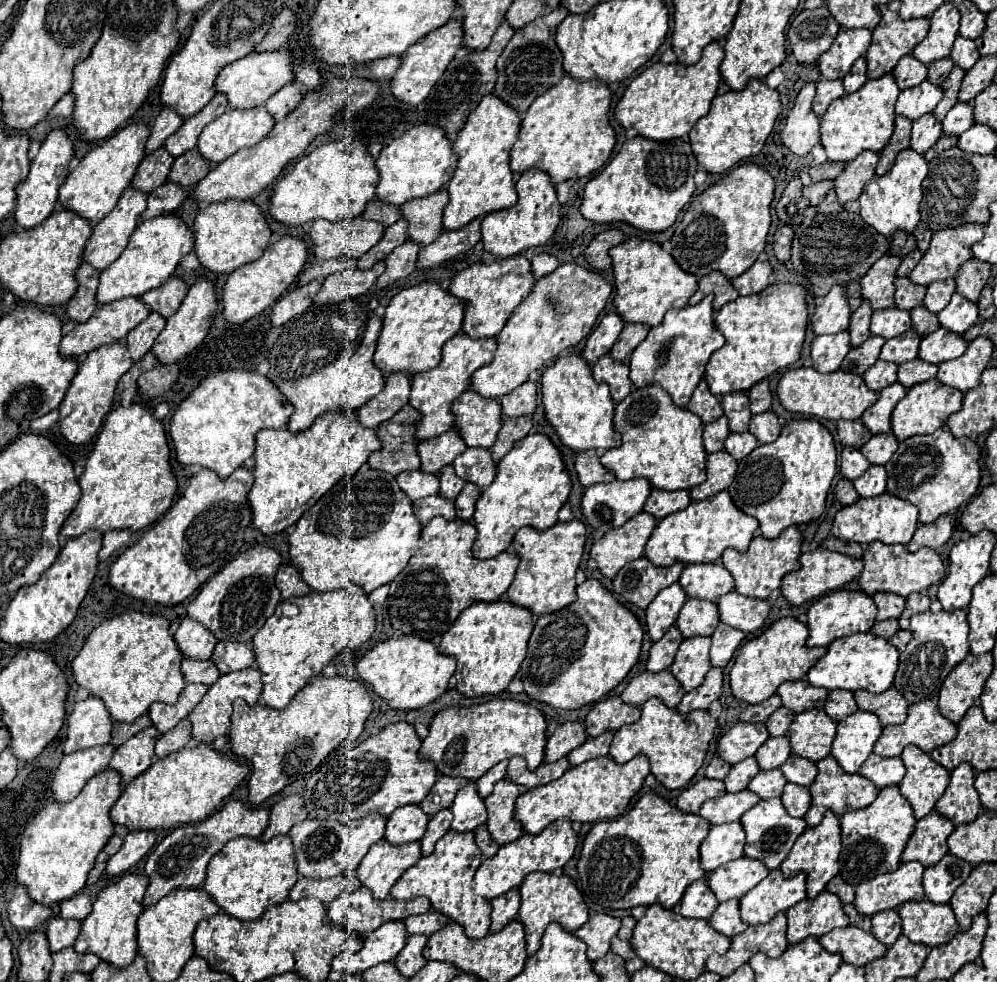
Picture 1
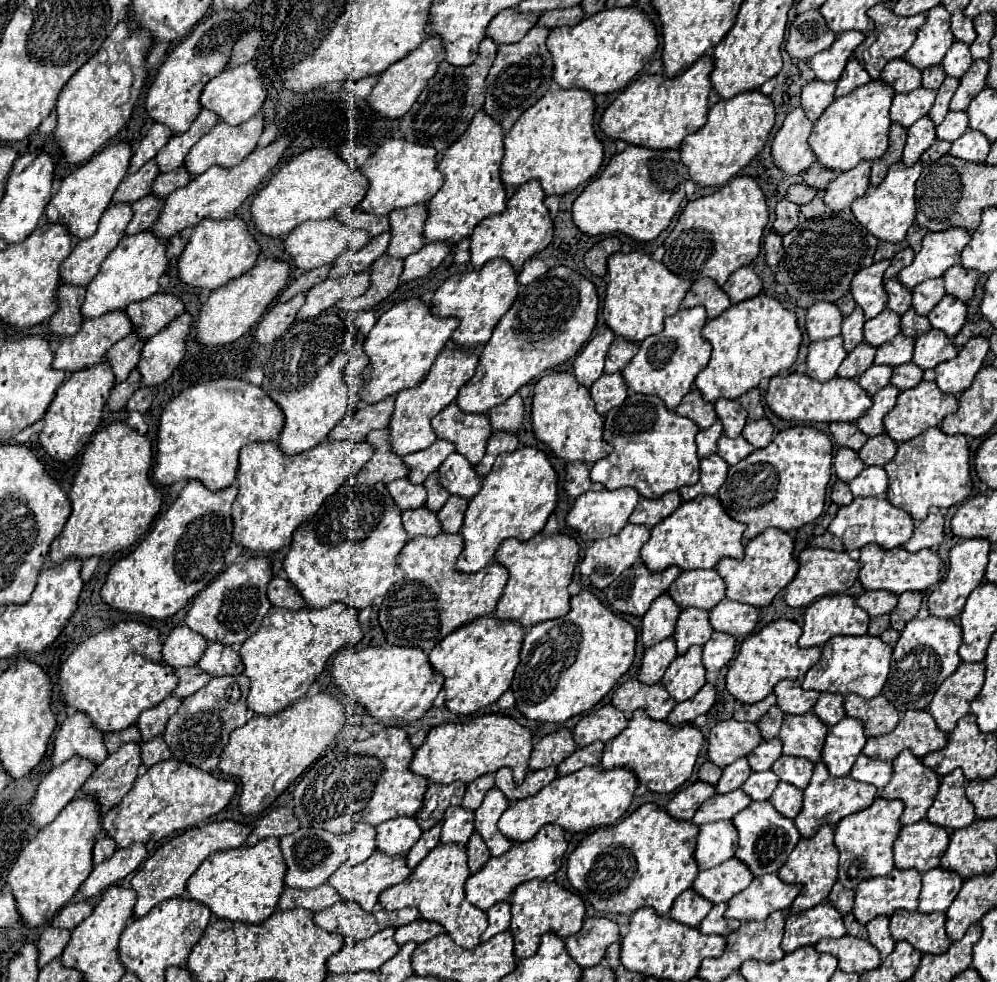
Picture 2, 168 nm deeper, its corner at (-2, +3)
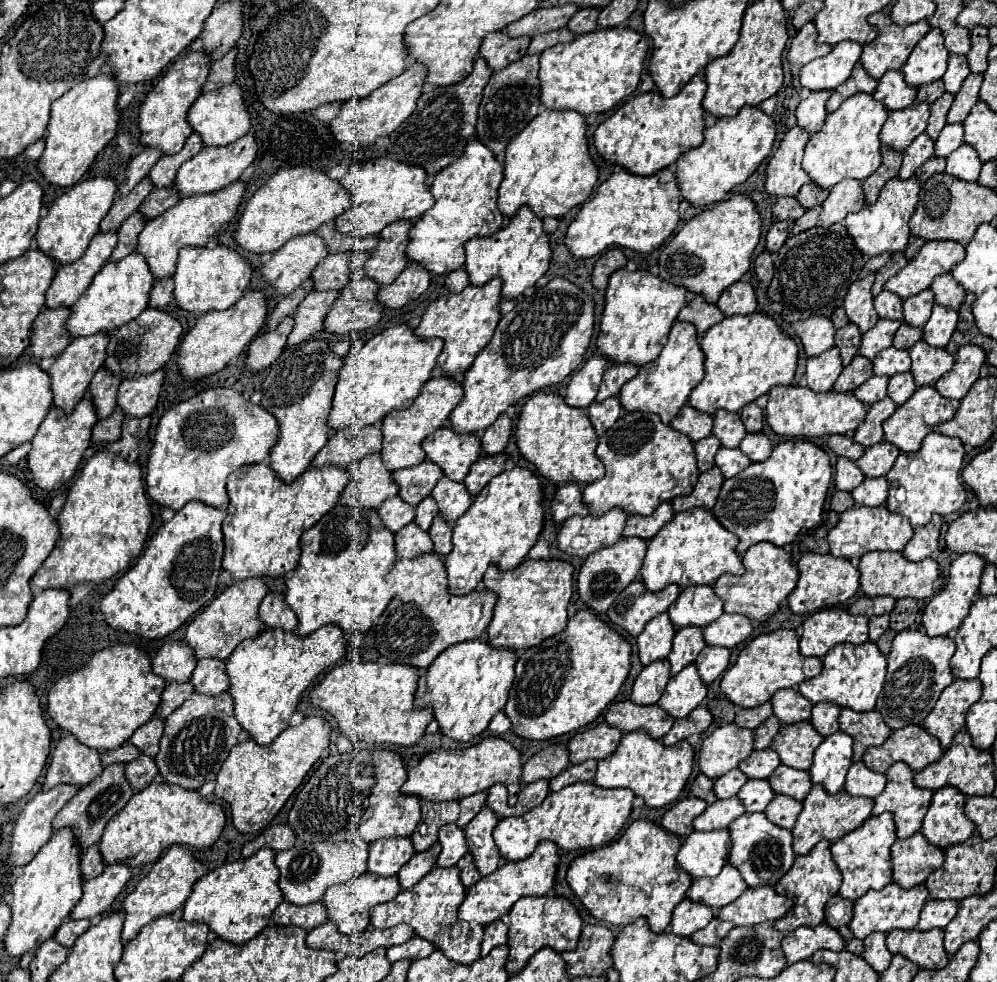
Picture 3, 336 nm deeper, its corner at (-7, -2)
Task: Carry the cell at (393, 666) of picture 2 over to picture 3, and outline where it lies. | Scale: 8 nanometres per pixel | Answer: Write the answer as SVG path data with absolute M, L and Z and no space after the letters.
M345 662L341 666L331 668L321 684L317 684L311 690L311 702L329 712L335 720L337 726L343 730L345 736L349 736L353 742L363 740L363 742L389 742L389 744L401 744L401 746L411 746L415 744L427 724L433 720L433 712L429 708L413 708L415 700L415 690L417 690L417 680L419 672L413 672L413 668L405 668L405 664L377 664L377 662Z

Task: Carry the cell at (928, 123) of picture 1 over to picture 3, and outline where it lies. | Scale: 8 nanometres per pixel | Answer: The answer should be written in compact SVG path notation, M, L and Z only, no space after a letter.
M925 132L919 134L903 152L903 166L901 166L899 178L901 180L911 178L915 174L915 170L933 156L933 152L935 152L935 142Z

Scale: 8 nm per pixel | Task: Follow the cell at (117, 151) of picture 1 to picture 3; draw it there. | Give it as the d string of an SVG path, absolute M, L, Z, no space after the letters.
M95 176L81 180L71 186L65 194L61 194L49 208L49 214L39 222L37 244L39 250L53 256L61 264L69 264L81 258L91 242L91 238L99 232L99 222L109 212L113 198L117 194L117 182L111 176Z

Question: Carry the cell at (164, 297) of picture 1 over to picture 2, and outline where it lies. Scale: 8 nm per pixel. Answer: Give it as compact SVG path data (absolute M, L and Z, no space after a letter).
M156 293L152 299L146 299L144 303L132 303L124 309L128 319L132 321L132 331L140 335L138 339L148 341L156 333L160 333L166 325L170 325L176 317L184 313L184 305L174 295Z

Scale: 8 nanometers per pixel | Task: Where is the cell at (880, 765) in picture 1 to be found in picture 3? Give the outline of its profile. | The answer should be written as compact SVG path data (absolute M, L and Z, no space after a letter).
M855 762L849 768L847 780L845 780L845 790L853 796L865 796L865 798L875 798L881 794L885 788L885 774L875 774L865 766L865 762Z

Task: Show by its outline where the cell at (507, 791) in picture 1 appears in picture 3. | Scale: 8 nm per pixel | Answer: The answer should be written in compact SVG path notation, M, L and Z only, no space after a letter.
M483 806L481 812L465 826L465 838L469 844L469 852L473 854L481 876L495 872L503 862L499 848L491 836L497 822L499 820L493 818L493 810Z

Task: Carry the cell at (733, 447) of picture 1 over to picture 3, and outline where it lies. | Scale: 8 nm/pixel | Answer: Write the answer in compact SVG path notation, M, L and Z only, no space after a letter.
M721 446L717 450L717 454L715 454L715 464L721 468L723 478L733 478L743 468L747 468L751 464L751 460L739 448L725 448L725 446Z

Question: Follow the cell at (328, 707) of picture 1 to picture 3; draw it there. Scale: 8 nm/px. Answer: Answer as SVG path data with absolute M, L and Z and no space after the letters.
M307 716L299 726L283 730L269 746L259 746L255 740L245 738L229 752L217 774L213 798L225 800L231 806L233 824L243 834L259 834L271 824L287 798L303 782L305 774L319 760L321 752L329 748L331 724L323 716Z

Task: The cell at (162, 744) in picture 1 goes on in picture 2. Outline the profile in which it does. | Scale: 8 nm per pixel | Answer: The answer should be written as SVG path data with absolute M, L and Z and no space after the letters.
M156 737L152 741L140 743L140 759L142 759L144 767L152 767L164 759L170 759L168 747L164 747L164 739Z

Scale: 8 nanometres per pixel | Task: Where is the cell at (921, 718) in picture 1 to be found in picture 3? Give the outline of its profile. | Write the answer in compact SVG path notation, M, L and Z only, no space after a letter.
M909 724L891 732L891 736L881 746L873 746L865 752L863 762L873 772L887 772L891 764L905 762L913 772L937 762L943 756L943 748L937 738L925 732L923 726Z

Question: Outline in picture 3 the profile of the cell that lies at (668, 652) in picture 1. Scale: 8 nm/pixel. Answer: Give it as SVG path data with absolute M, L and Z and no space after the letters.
M655 660L653 664L643 666L641 674L637 676L631 692L631 700L635 704L657 704L661 694L665 692L665 686L671 678L667 660Z

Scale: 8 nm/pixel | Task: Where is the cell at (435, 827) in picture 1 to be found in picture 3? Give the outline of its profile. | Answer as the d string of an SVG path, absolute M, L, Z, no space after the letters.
M435 842L435 844L433 844L429 850L425 850L425 852L417 852L417 854L405 864L405 868L401 868L399 874L397 874L397 876L399 876L399 882L401 882L401 888L407 890L407 888L415 886L427 872L431 872L433 866L435 866L435 862L437 862L439 852L441 852L441 844L439 844L439 842Z

